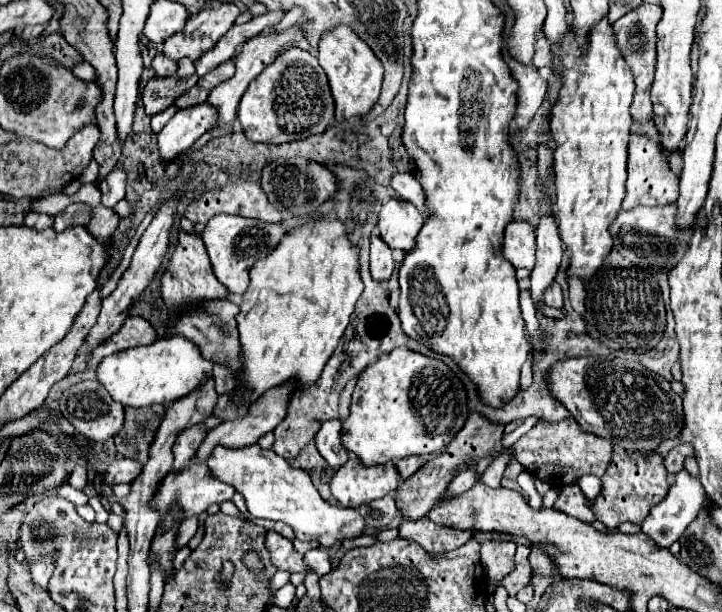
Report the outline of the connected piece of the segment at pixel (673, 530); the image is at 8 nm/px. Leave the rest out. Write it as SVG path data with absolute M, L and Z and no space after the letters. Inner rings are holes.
M686 470L678 472L676 474L676 484L670 488L668 496L650 510L648 518L644 518L642 532L648 538L652 538L656 542L656 546L670 548L684 534L684 530L688 528L688 524L696 518L696 514L702 508L704 500L706 500L706 494L704 494L704 488L700 486L700 482L696 478L692 478Z

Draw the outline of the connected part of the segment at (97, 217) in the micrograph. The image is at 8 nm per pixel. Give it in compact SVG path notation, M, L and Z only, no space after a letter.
M94 206L90 210L90 224L88 224L88 230L94 234L94 238L98 242L104 242L104 244L110 244L110 238L112 234L116 232L118 228L118 216L106 208L106 206Z

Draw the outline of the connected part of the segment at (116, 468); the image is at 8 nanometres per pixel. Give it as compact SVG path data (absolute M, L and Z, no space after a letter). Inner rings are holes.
M128 458L116 460L116 462L110 464L110 468L108 468L106 484L110 484L110 486L120 484L120 482L128 482L128 484L130 484L130 482L136 480L136 476L140 476L140 472L142 472L140 462L128 460Z

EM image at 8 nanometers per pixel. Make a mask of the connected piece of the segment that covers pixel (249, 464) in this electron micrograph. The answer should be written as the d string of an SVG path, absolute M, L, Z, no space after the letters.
M258 444L244 448L216 446L206 464L214 478L232 484L234 490L244 496L252 516L274 522L280 520L292 526L298 540L316 540L324 548L330 548L334 542L356 538L364 530L364 518L354 508L342 508L324 502L314 488L308 472L286 462L274 454L274 450L262 450Z

